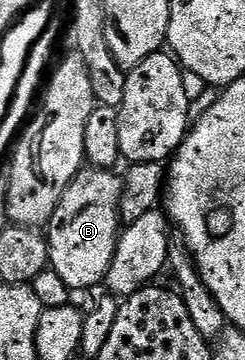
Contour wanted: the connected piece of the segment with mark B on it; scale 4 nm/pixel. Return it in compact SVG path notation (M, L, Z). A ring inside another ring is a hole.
M83 167L81 172L64 190L56 210L48 225L48 243L50 245L50 267L72 290L78 288L94 288L103 283L108 274L108 266L112 266L112 254L118 245L120 235L120 217L118 207L122 197L122 181L113 171L104 168Z

